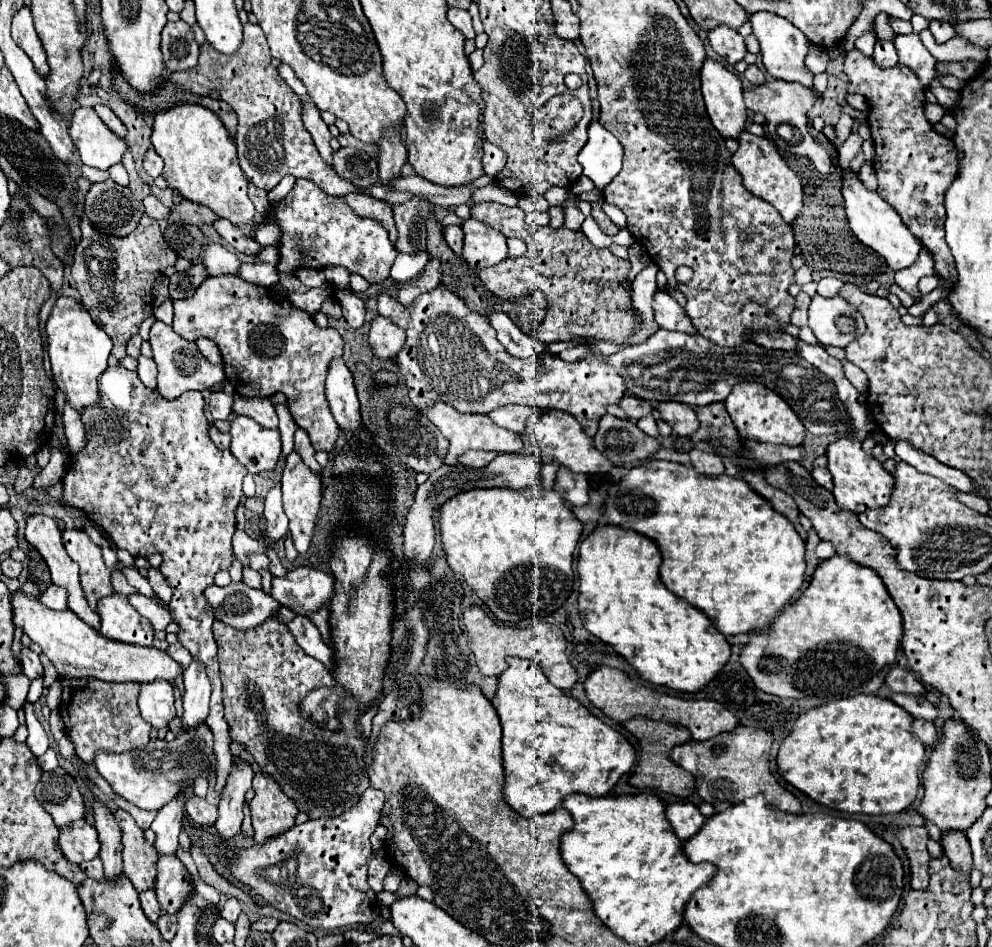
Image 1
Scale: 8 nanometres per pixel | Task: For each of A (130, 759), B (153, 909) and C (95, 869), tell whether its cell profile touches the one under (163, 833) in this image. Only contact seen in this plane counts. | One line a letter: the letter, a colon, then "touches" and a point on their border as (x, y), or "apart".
A: touches (171, 799)
B: apart
C: apart

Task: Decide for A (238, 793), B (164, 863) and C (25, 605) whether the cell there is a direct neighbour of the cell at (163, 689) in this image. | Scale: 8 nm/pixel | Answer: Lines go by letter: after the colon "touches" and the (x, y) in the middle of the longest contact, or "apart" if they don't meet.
A: apart
B: apart
C: touches (155, 679)

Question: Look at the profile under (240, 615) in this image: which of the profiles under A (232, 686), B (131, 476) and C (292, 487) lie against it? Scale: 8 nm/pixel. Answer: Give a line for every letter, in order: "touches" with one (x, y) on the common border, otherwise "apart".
A: touches (244, 629)
B: touches (207, 602)
C: apart

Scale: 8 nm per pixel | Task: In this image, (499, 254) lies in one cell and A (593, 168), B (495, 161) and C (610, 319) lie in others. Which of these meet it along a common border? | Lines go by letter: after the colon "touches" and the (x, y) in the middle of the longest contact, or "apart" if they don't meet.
A: apart
B: apart
C: touches (490, 226)

